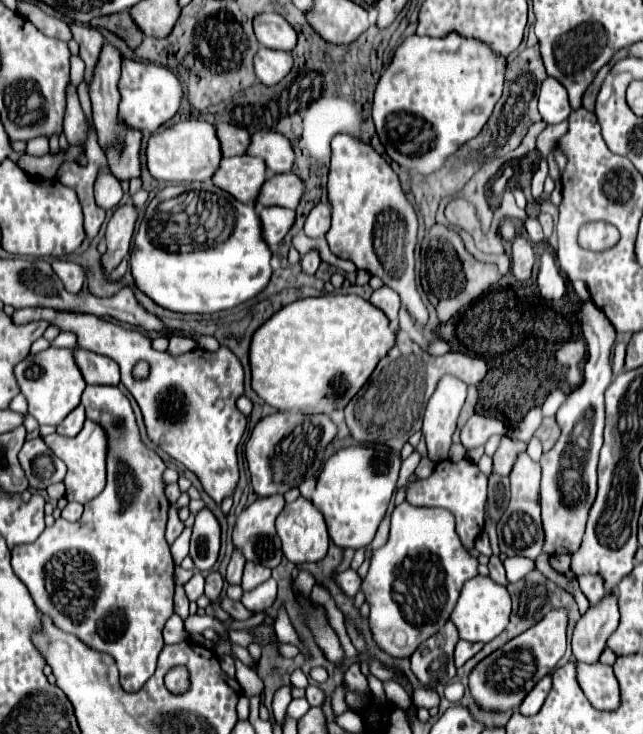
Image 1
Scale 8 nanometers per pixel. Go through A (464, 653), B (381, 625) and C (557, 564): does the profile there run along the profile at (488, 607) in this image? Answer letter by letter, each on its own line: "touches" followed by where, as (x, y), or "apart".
A: touches (471, 641)
B: touches (459, 594)
C: apart

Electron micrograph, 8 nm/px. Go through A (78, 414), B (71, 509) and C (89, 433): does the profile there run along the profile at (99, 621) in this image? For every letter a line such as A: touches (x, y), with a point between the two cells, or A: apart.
A: touches (84, 409)
B: touches (75, 521)
C: touches (106, 458)

